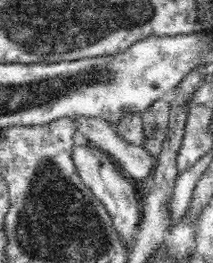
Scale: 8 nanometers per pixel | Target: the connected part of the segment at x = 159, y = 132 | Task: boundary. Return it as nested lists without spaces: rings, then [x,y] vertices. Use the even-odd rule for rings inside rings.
[[[162,99],[155,100],[148,111],[141,114],[144,129],[144,142],[141,144],[150,156],[156,158],[161,153],[163,140],[169,127],[171,105]]]

